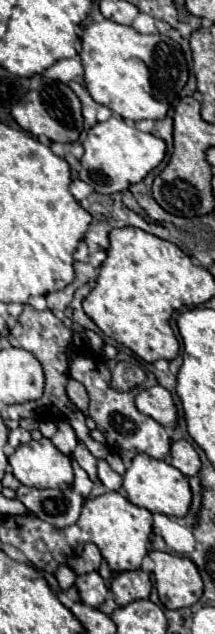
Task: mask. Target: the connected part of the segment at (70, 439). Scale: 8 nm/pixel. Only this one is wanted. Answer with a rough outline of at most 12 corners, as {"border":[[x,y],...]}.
{"border":[[59,422],[51,438],[55,448],[71,454],[77,446],[75,430],[69,422]]}

